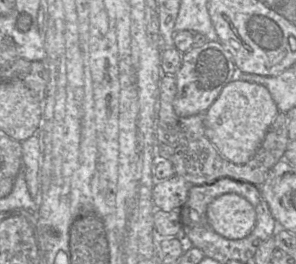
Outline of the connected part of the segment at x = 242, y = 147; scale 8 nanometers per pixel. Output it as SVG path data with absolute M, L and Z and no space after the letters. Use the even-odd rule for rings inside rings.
M232 80L204 113L205 134L225 159L244 164L253 157L279 112L266 87L255 82Z

